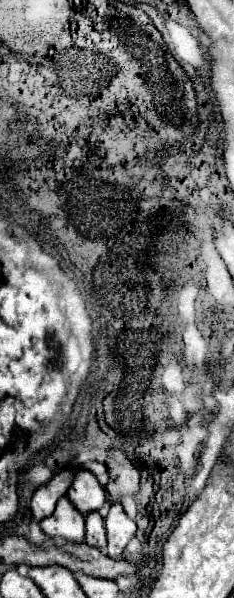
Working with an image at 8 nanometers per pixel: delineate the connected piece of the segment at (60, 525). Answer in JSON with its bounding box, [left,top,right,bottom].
[38,496,84,544]

